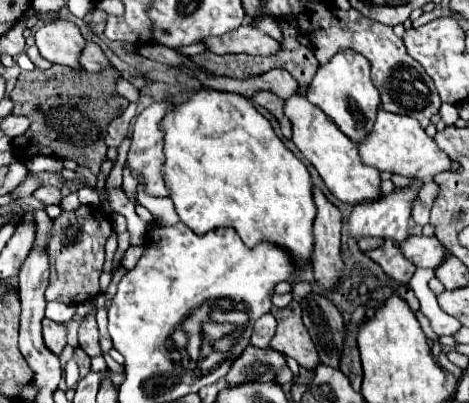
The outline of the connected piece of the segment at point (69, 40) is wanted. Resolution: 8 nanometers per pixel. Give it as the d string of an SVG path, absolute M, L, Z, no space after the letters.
M57 20L51 24L41 26L35 32L35 44L41 56L53 64L69 66L71 70L83 70L79 56L85 48L85 38L81 36L79 28L69 20Z

